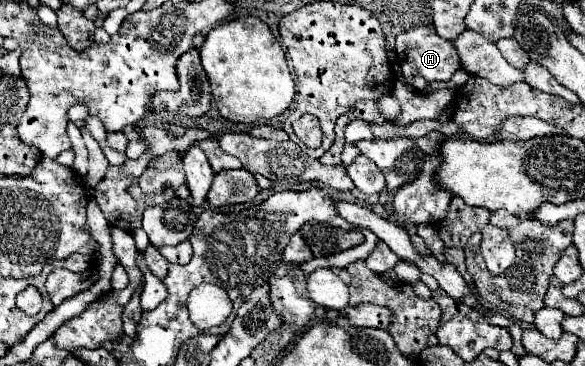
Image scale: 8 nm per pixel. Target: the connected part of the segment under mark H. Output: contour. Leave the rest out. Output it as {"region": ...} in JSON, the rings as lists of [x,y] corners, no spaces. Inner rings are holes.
{"region":[[[419,26],[413,30],[401,32],[397,36],[395,52],[399,58],[399,66],[403,70],[405,82],[411,88],[415,88],[417,92],[425,92],[431,82],[449,80],[461,68],[461,66],[457,66],[457,52],[453,50],[453,44],[449,40],[441,38],[433,26]],[[403,52],[405,52],[405,60],[403,60]]]}

